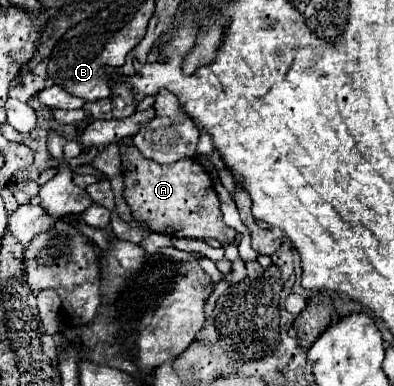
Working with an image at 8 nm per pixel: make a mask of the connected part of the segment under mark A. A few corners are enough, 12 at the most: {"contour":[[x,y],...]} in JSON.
{"contour":[[120,146],[124,198],[152,232],[230,244],[200,160]]}

